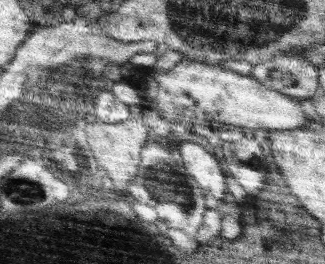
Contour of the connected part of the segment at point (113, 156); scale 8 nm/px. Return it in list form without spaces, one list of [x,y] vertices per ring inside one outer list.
[[[134,117],[117,124],[103,124],[96,120],[95,124],[87,124],[85,134],[97,164],[107,172],[107,176],[113,180],[112,184],[115,184],[117,190],[125,190],[127,184],[137,176],[137,166],[141,166],[139,152],[142,152],[147,144],[147,130],[143,122]]]

